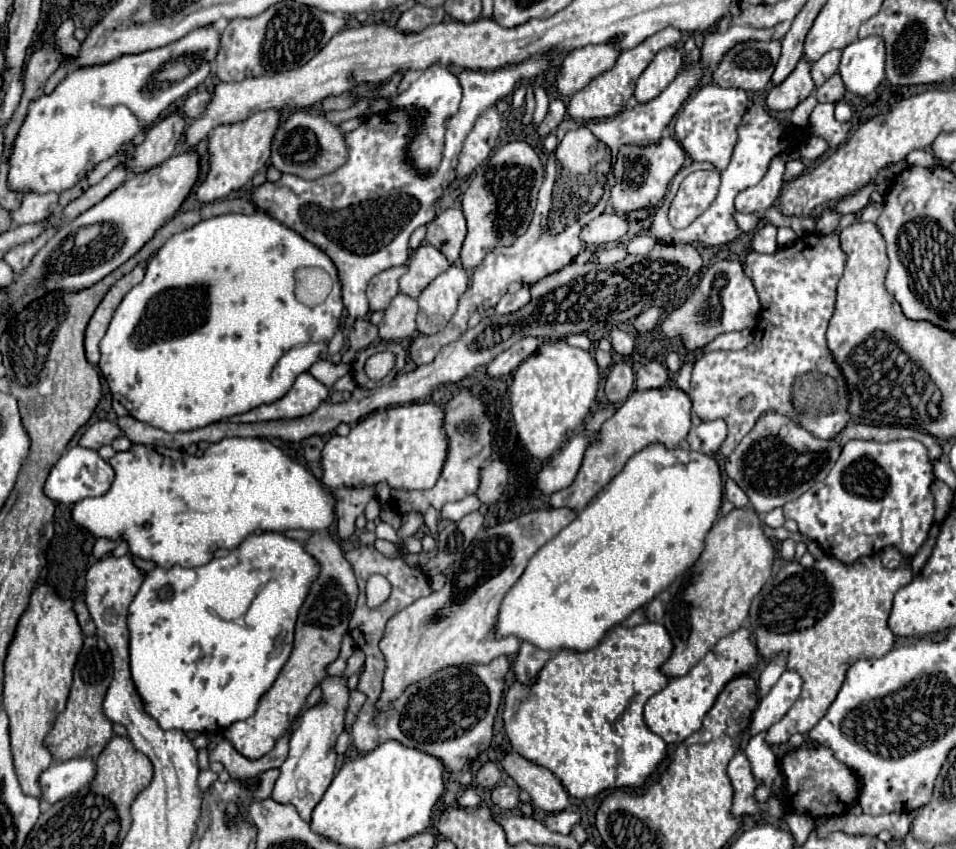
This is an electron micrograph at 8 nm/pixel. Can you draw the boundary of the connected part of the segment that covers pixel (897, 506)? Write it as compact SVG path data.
M855 439L843 447L829 475L823 481L815 483L799 499L783 505L783 513L787 519L797 521L801 535L807 535L809 539L817 541L827 555L839 557L839 561L847 565L851 561L857 561L859 557L875 555L883 547L897 547L903 559L911 559L927 539L927 533L933 523L935 505L929 489L933 479L933 463L929 459L927 447L921 441L907 439L879 443Z

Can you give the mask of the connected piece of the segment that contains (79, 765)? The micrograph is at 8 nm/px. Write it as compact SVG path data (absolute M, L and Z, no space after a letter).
M91 759L59 761L47 767L39 777L41 801L55 803L63 797L79 791L95 775L95 763Z

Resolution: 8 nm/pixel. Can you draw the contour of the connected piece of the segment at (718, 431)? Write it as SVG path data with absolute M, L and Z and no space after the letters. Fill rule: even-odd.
M715 419L715 421L703 421L697 427L693 427L687 435L687 443L693 451L715 455L725 437L727 437L727 423L723 419Z

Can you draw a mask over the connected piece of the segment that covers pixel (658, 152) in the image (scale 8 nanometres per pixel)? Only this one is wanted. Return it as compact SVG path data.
M671 135L661 137L659 143L649 145L623 145L619 149L617 161L613 165L615 185L611 187L611 205L617 215L627 215L631 211L655 207L667 193L667 187L675 173L685 163L685 151Z

